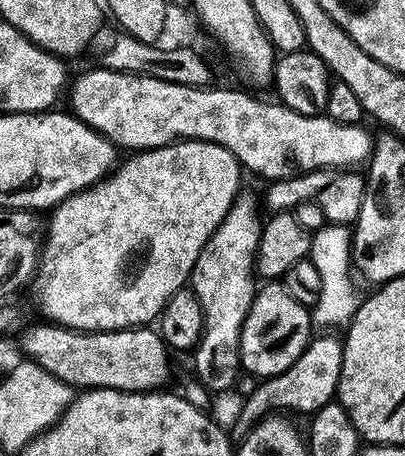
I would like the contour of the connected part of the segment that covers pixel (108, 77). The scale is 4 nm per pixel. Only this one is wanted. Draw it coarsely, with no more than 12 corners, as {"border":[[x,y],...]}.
{"border":[[102,66],[70,111],[120,149],[225,146],[274,182],[349,170],[359,124]]}

